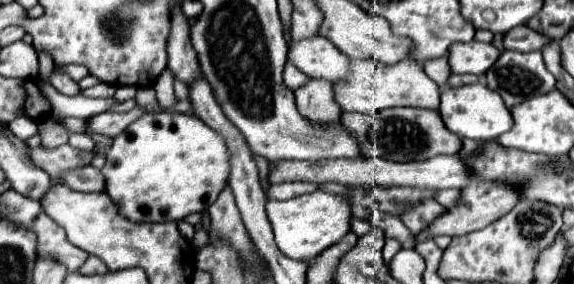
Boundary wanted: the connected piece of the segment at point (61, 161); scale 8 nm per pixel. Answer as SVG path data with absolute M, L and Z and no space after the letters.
M68 143L54 147L54 149L48 149L44 145L38 145L38 147L26 145L26 153L40 169L44 169L52 177L52 181L58 181L60 173L64 173L66 169L90 165L90 161L94 157L90 151L74 149Z

